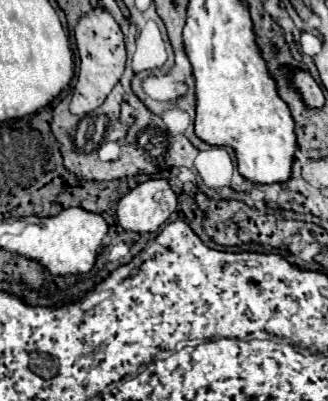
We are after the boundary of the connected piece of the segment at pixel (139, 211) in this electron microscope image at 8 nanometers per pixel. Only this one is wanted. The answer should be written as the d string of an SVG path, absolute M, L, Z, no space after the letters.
M149 178L127 194L117 204L119 224L131 232L155 232L175 212L177 194L167 178Z

